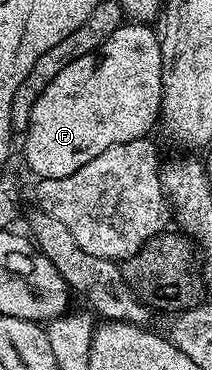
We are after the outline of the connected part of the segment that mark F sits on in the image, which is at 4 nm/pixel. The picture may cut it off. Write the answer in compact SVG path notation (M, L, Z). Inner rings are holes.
M124 24L117 27L113 36L109 36L109 40L105 40L105 44L101 44L93 52L65 64L65 68L61 68L61 72L57 72L57 76L53 76L53 80L49 80L49 84L45 84L45 92L41 92L41 96L37 96L37 104L33 104L33 112L29 116L29 124L25 131L27 139L23 142L23 154L27 157L27 166L35 173L36 179L73 176L73 172L77 172L77 168L81 168L81 164L89 164L89 160L93 160L93 156L101 156L101 152L105 152L105 148L109 148L113 144L125 144L129 140L145 138L152 133L150 130L157 126L161 118L163 85L161 84L159 34L156 31L151 31L147 26L150 25Z

